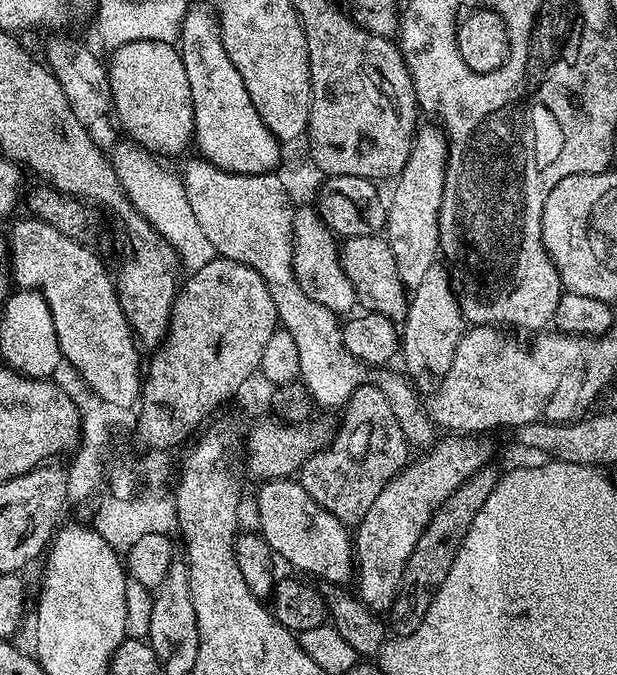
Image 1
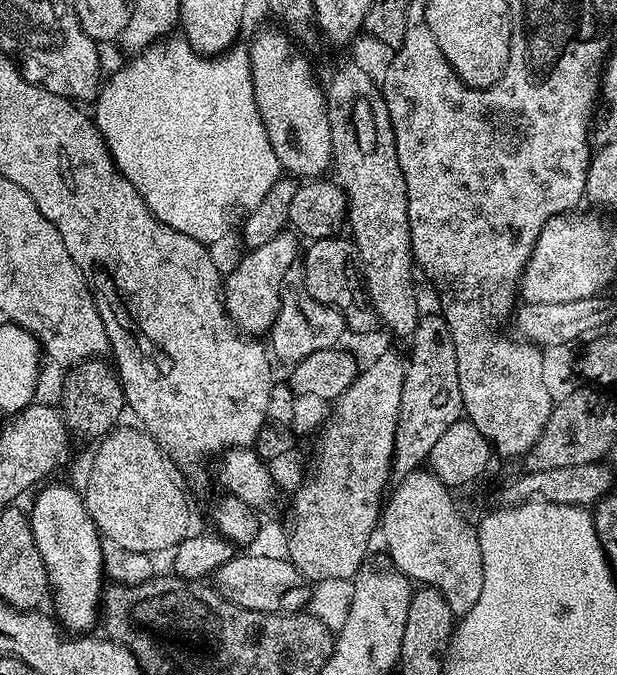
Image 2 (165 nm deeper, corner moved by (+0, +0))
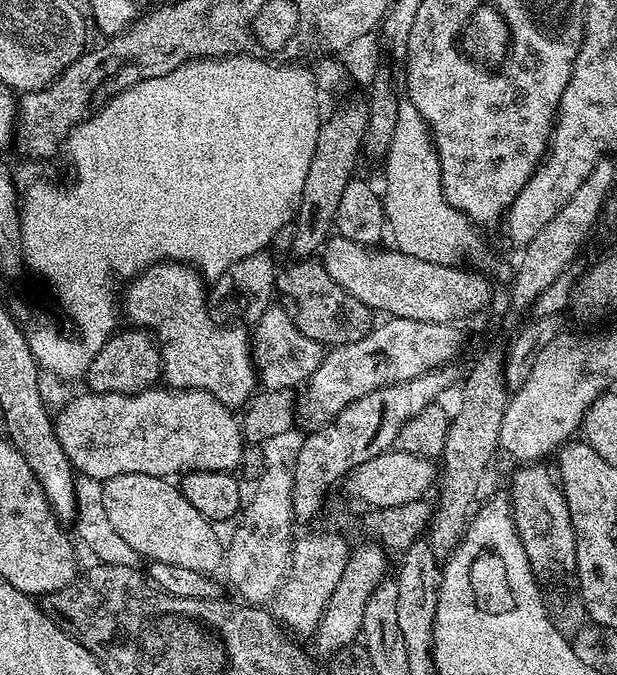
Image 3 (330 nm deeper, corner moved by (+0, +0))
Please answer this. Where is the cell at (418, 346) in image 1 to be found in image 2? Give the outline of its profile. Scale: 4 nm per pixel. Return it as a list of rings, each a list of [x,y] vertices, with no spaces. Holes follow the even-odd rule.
[[[421,315],[418,326],[410,337],[410,344],[412,349],[408,354],[406,352],[405,384],[402,386],[401,408],[392,455],[392,476],[397,481],[419,469],[427,461],[430,450],[434,450],[434,442],[438,442],[438,438],[442,438],[442,434],[446,434],[446,430],[450,430],[450,426],[454,426],[454,422],[464,416],[462,390],[458,390],[458,358],[443,315]]]

